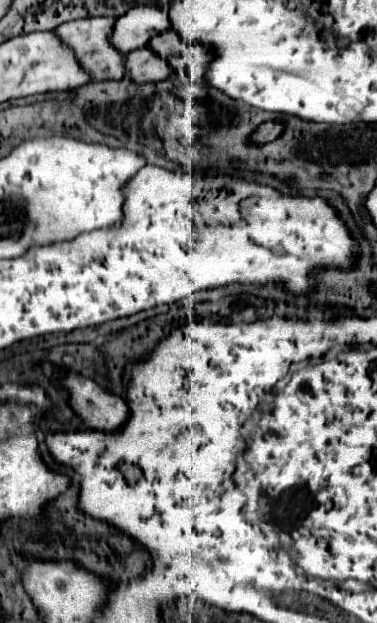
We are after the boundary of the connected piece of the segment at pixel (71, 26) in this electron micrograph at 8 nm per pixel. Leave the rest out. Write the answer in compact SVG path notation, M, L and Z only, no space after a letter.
M91 17L91 19L67 21L67 23L61 23L59 27L53 29L57 39L73 51L77 63L91 75L93 81L123 79L125 77L123 75L123 53L115 53L115 49L107 41L107 31L111 29L113 21L115 19L107 19L107 17Z

